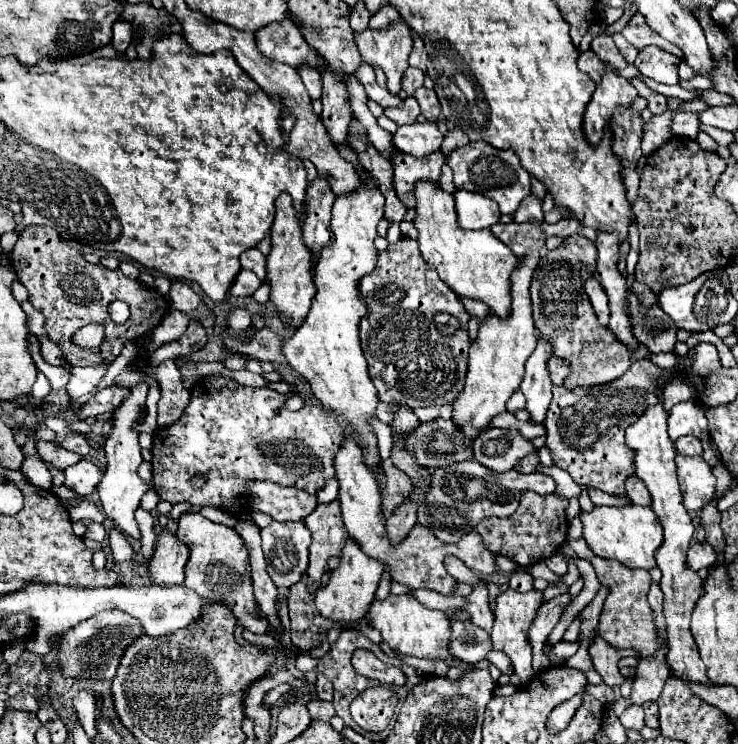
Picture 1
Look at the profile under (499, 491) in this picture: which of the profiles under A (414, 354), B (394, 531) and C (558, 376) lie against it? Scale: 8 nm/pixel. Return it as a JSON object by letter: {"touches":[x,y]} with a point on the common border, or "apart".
{"A":"apart","B":{"touches":[416,514]},"C":"apart"}

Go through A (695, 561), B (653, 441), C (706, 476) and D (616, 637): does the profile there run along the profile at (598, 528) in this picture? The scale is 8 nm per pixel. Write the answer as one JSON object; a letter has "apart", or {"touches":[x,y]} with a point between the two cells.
{"A":"apart","B":{"touches":[662,531]},"C":"apart","D":{"touches":[611,559]}}

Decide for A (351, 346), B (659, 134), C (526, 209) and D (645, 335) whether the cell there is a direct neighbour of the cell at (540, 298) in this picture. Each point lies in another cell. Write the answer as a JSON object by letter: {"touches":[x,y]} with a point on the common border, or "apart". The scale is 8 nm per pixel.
{"A":"apart","B":"apart","C":"apart","D":{"touches":[646,347]}}

